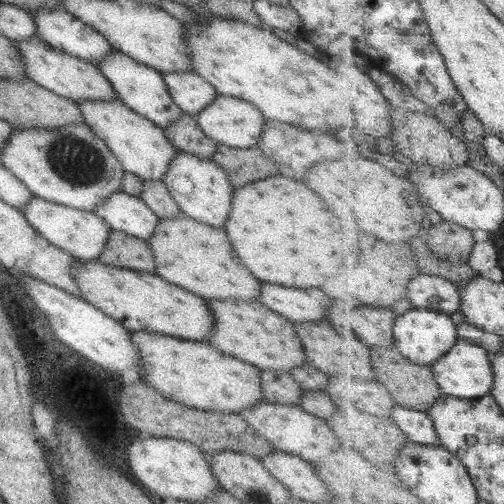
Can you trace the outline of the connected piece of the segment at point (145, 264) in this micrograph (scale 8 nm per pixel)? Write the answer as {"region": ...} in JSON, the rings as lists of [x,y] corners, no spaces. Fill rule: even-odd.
{"region":[[[111,228],[96,259],[103,264],[154,274],[153,255],[148,242]]]}

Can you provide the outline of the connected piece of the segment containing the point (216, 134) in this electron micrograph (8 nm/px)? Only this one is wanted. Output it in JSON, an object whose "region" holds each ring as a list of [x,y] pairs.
{"region":[[[217,95],[195,115],[197,126],[218,145],[232,148],[255,147],[265,118],[255,106],[225,95]]]}

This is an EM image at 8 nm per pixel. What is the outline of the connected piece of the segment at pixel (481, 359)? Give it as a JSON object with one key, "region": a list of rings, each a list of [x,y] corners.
{"region":[[[466,338],[458,339],[456,345],[432,366],[435,380],[442,388],[443,394],[462,399],[478,399],[489,395],[494,383],[494,368],[491,353]]]}

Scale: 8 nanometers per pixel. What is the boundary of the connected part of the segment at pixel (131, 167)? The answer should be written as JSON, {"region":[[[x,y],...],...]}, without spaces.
{"region":[[[83,99],[77,103],[82,122],[103,140],[103,145],[113,153],[124,171],[133,173],[142,181],[160,180],[169,161],[179,152],[165,138],[164,129],[128,109],[121,101]]]}

